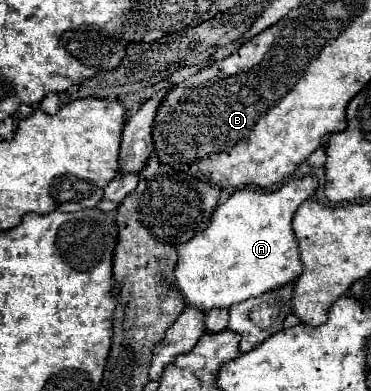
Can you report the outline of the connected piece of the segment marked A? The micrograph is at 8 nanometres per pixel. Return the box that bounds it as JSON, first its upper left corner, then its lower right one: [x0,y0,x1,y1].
[166,175,318,311]

